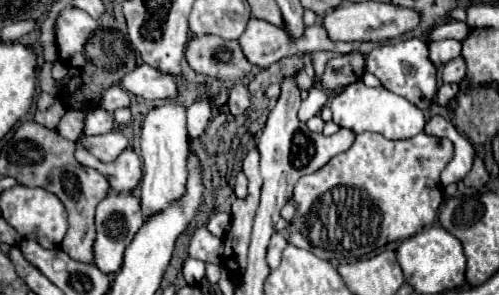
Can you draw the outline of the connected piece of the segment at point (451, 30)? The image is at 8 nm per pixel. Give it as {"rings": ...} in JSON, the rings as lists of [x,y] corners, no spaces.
{"rings":[[[443,21],[441,25],[435,25],[429,33],[429,41],[455,39],[463,41],[469,33],[469,27],[463,21]]]}

